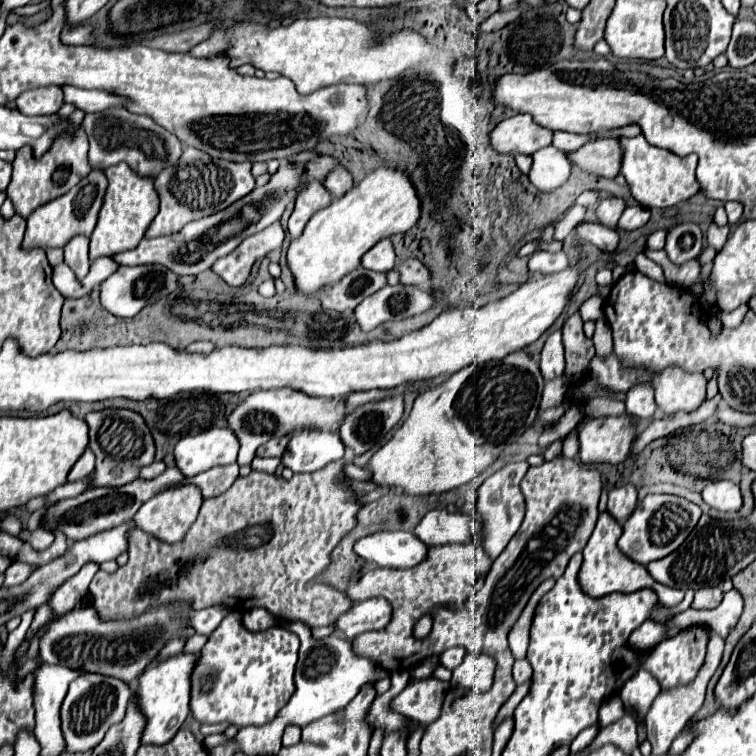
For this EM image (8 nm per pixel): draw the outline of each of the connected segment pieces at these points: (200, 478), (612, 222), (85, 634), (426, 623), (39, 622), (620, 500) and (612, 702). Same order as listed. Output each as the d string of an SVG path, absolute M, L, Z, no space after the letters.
M232 463L232 465L224 465L224 467L212 467L196 477L184 479L180 485L170 489L187 484L198 485L202 489L204 499L208 499L208 497L222 495L226 489L230 489L230 485L236 481L236 477L238 477L238 463Z
M608 197L608 199L600 201L600 205L596 209L596 217L604 227L616 229L616 223L618 223L622 211L624 211L624 201L620 197Z
M216 605L216 607L208 607L208 609L200 609L200 611L190 611L190 619L184 623L184 621L172 621L174 613L172 613L170 607L162 607L162 609L158 607L158 609L150 609L150 613L138 615L138 617L128 619L128 621L106 621L104 623L104 621L100 621L98 613L92 607L72 609L66 615L58 617L56 621L48 623L42 629L42 635L38 639L38 643L40 643L40 657L48 665L66 665L70 669L102 673L102 675L118 677L118 679L128 681L128 683L136 683L136 679L146 669L146 665L150 665L154 661L154 657L158 655L158 651L164 647L164 641L170 641L176 635L178 629L194 627L200 635L210 635L228 613L230 613L230 609L226 605Z
M428 614L421 617L414 626L414 637L423 639L428 636L432 629L433 620Z
M48 602L39 607L33 618L32 624L27 631L25 639L30 643L37 630L52 617L53 612Z
M622 485L622 487L610 489L608 513L618 523L624 523L632 515L634 509L636 509L636 487L634 485Z
M614 695L612 699L604 701L602 711L600 711L600 717L598 717L598 725L600 725L600 729L602 727L608 727L614 721L618 721L620 717L622 717L622 701L620 701L618 695Z

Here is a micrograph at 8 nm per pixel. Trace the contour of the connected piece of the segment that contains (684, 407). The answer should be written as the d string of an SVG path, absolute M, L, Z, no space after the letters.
M668 367L652 377L656 389L656 405L664 415L678 411L696 411L706 401L708 379L704 373L686 373L678 367Z

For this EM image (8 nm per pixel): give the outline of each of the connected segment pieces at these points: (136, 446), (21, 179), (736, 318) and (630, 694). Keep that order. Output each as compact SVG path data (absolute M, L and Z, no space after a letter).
M102 409L86 415L90 427L90 449L96 455L96 469L92 473L96 487L120 487L134 481L142 467L150 465L156 455L152 431L144 417L130 409Z
M80 127L72 137L60 137L54 141L52 149L44 153L44 157L36 159L32 155L32 149L24 147L16 153L16 159L12 163L12 181L6 189L8 199L14 203L14 211L22 217L28 217L34 209L40 205L66 195L80 179L86 177L88 171L92 171L92 165L88 161L88 137L84 129Z
M744 303L744 305L740 305L738 309L734 309L734 311L730 311L730 313L720 313L724 327L736 327L736 325L740 325L740 321L742 321L744 315L746 315L746 311L748 311L748 305Z
M642 671L642 673L636 673L626 683L620 697L622 697L624 705L630 709L630 713L638 721L642 721L644 713L648 713L648 709L658 693L660 693L660 685L654 681L654 677L650 677L648 671Z

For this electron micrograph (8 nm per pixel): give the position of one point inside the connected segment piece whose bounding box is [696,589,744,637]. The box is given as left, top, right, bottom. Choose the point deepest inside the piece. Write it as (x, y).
(723, 619)

